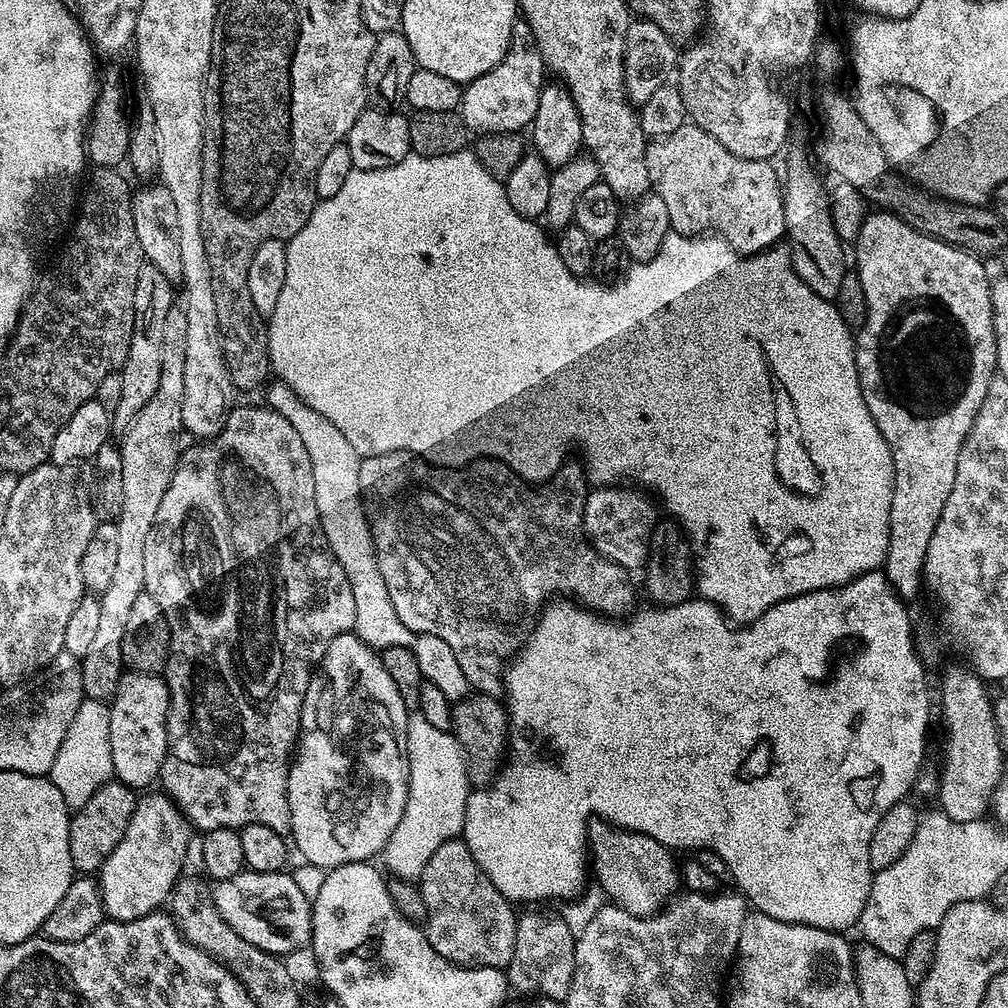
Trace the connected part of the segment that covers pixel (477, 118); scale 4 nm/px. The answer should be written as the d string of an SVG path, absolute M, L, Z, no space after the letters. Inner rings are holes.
M523 18L517 19L516 25L512 27L512 44L508 47L508 52L502 58L502 62L495 64L486 74L463 85L458 111L464 124L476 134L520 132L527 129L532 123L534 114L538 114L538 98L546 83L544 72L546 73L546 65L536 45L531 26Z

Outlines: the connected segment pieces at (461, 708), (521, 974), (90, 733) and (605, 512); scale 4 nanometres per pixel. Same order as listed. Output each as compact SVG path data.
M469 695L451 709L450 728L464 751L464 764L468 768L471 787L487 788L506 760L510 729L505 705L495 696Z
M528 912L516 922L514 958L506 969L509 989L513 993L525 992L528 998L565 1001L574 978L576 936L569 930L563 915L547 916L544 912Z
M83 700L78 706L78 714L74 714L74 722L70 722L70 730L66 730L66 738L62 738L62 746L58 746L50 779L69 809L83 807L95 791L113 779L108 710L109 705L103 700Z
M624 486L593 489L586 498L582 516L582 532L589 538L597 555L629 570L641 569L647 563L651 535L656 526L648 496L638 491Z

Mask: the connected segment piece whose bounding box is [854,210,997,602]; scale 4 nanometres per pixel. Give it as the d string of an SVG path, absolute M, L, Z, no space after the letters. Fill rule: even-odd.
M876 210L868 214L862 222L861 232L854 241L854 252L866 252L866 250L880 250L886 252L892 246L886 242L898 242L898 252L910 254L914 258L914 286L926 286L924 298L937 304L938 308L871 308L866 314L866 322L855 333L856 365L858 366L858 378L862 386L862 398L866 398L866 406L886 442L890 446L890 454L894 462L894 486L892 487L892 509L890 510L890 542L888 543L888 559L882 565L882 571L892 583L892 589L897 592L901 600L912 602L912 599L922 588L924 575L924 559L926 550L930 546L930 538L934 534L934 526L938 526L938 518L942 514L942 506L946 506L946 498L950 498L950 490L954 490L954 474L958 470L958 454L974 426L974 418L986 398L986 390L990 390L990 382L997 375L996 370L996 339L994 338L994 318L992 317L992 286L990 275L984 269L985 261L981 257L974 256L970 252L963 252L952 244L936 240L933 236L922 234L914 230L900 216L887 210ZM940 315L944 315L944 324L936 324Z

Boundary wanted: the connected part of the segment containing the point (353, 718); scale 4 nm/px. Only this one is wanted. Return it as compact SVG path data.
M355 631L343 632L328 643L328 649L325 650L324 657L313 671L312 680L308 683L308 689L304 695L300 711L300 734L288 770L288 801L290 802L290 822L292 823L290 840L295 851L297 848L305 856L304 860L309 865L331 870L343 864L368 862L373 859L372 855L375 852L376 855L383 853L390 834L394 834L394 826L398 826L398 822L406 810L408 783L410 782L410 762L407 760L406 750L409 715L410 709L402 702L402 694L398 694L398 686L394 686L390 674L386 674L386 666L382 666L377 649L362 642Z

